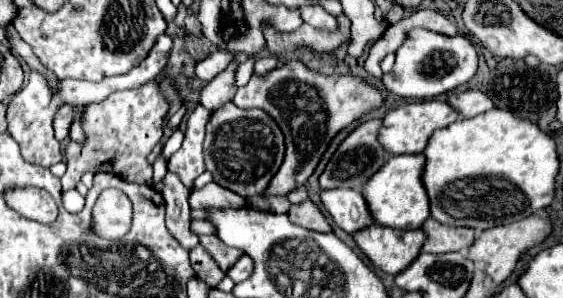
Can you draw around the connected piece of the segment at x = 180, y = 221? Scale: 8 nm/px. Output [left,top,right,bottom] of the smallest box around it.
[162,172,198,250]

